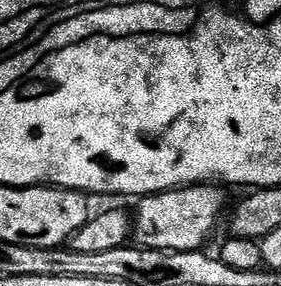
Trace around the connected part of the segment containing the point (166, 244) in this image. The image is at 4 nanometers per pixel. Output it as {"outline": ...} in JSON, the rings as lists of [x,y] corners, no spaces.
{"outline":[[[199,184],[197,186],[178,186],[174,190],[162,190],[158,194],[152,194],[149,196],[142,196],[137,199],[138,202],[138,211],[133,211],[132,214],[132,242],[133,245],[142,246],[146,250],[200,250],[203,249],[207,244],[206,241],[210,238],[210,233],[213,232],[214,229],[218,226],[218,221],[223,221],[224,211],[227,209],[226,206],[226,198],[221,194],[218,190],[219,187],[214,184]]]}

